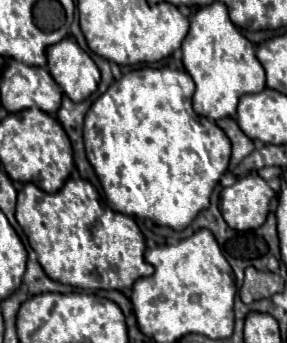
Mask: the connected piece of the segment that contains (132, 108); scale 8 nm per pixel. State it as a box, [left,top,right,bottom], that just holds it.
[84,68,230,230]

